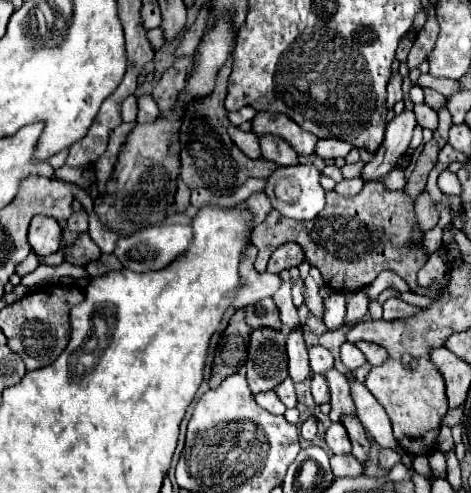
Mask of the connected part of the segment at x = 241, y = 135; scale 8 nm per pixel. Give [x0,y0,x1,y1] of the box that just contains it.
[229,126,261,158]

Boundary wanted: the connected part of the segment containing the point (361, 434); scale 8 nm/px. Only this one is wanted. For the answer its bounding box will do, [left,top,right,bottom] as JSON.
[341,414,369,462]

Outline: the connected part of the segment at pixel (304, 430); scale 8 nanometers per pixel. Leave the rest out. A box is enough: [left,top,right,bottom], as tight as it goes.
[301,416,317,440]

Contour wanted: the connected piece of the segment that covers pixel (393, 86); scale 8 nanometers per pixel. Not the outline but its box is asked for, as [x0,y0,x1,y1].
[387,74,403,110]

